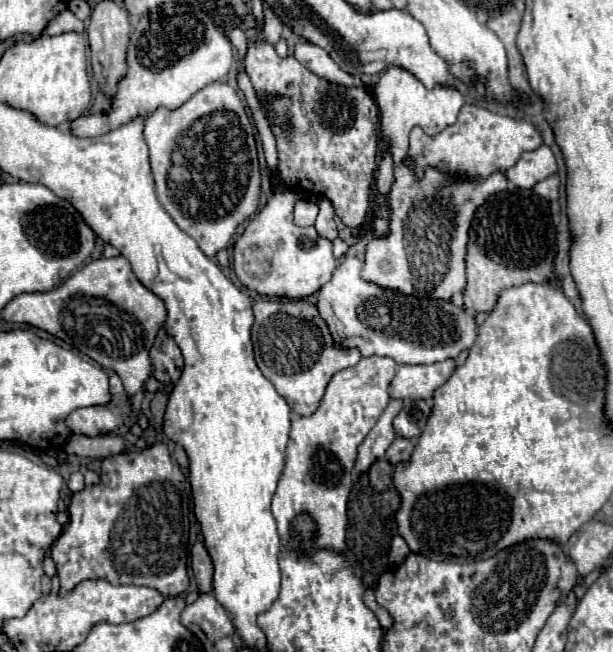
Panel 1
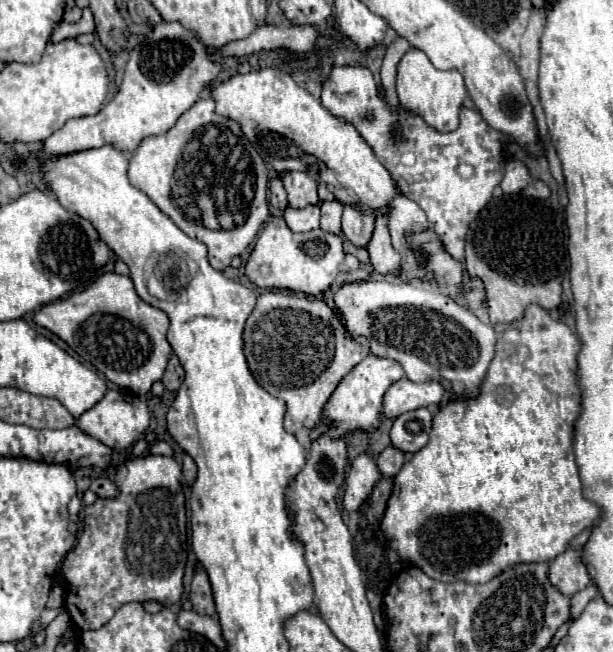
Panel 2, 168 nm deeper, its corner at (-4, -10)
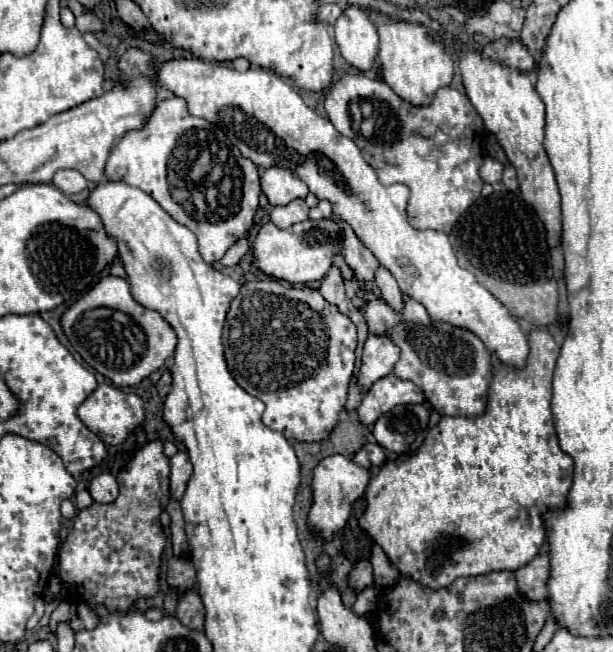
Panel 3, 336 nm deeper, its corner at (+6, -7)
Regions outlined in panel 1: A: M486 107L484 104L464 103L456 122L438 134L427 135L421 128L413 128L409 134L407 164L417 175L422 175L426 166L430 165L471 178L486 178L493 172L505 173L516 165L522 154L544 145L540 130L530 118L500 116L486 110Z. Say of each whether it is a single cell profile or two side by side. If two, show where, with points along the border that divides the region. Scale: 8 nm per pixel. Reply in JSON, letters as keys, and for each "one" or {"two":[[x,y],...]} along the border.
{"A":"one"}

